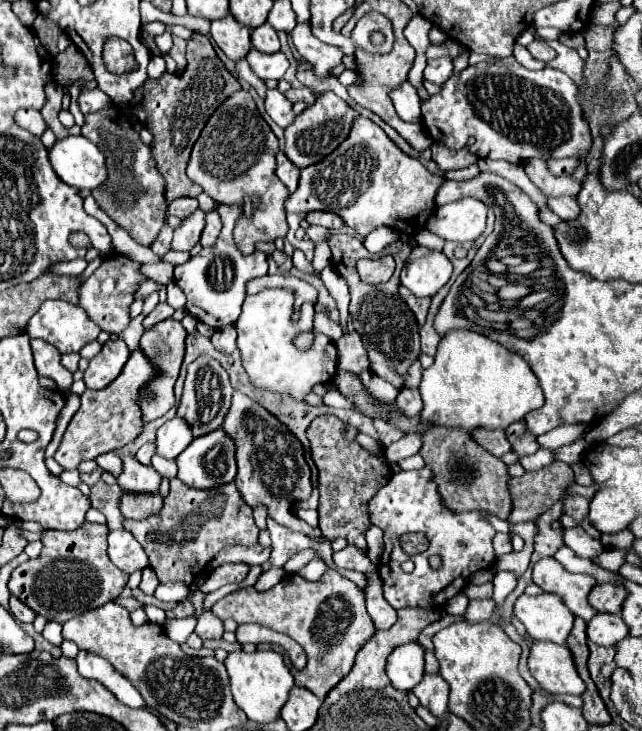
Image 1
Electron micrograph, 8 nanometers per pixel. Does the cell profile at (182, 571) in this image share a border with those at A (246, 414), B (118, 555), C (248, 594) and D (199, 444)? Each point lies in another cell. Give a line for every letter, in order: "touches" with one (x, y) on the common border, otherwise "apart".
A: touches (242, 495)
B: touches (139, 544)
C: apart
D: touches (202, 487)

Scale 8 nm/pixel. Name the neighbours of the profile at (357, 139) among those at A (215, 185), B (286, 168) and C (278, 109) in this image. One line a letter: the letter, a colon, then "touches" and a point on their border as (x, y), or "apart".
A: touches (286, 202)
B: touches (298, 181)
C: apart

